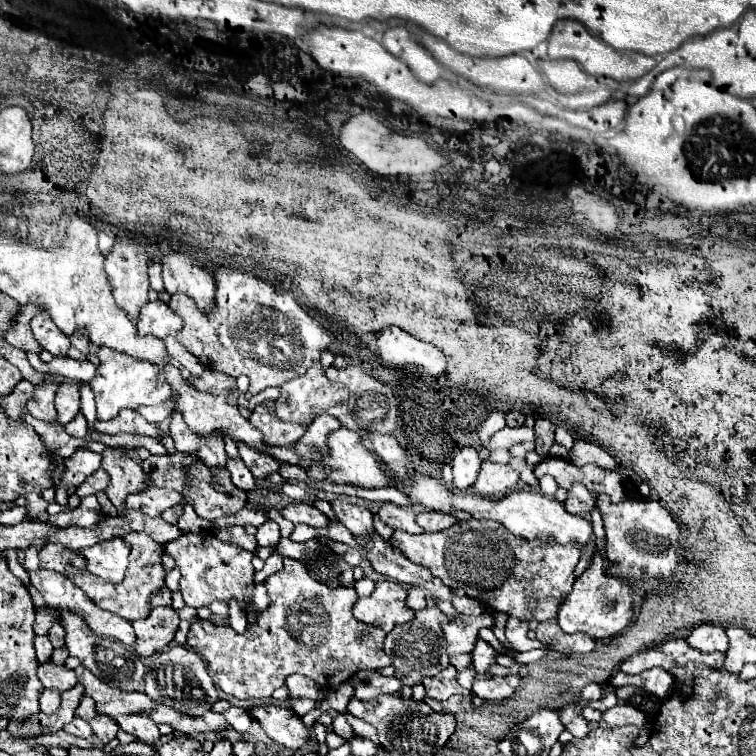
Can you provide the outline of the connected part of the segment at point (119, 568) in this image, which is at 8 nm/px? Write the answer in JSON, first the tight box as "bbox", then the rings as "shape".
{"bbox":[82,538,130,582],"shape":[[[120,538],[100,542],[98,546],[82,550],[82,554],[88,560],[88,570],[92,574],[102,576],[108,582],[122,582],[122,576],[128,568],[130,548]]]}

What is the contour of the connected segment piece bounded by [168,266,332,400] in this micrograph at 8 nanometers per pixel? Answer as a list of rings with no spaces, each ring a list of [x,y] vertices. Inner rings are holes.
[[[220,266],[214,272],[214,282],[216,282],[216,296],[214,296],[214,308],[206,314],[200,308],[196,308],[194,300],[188,294],[174,294],[170,298],[170,308],[182,316],[184,326],[180,332],[176,332],[176,340],[198,358],[200,364],[224,372],[228,376],[240,376],[246,374],[250,384],[246,392],[246,400],[252,396],[260,394],[262,390],[270,386],[282,386],[294,376],[304,374],[318,358],[324,348],[330,346],[332,338],[328,332],[320,326],[318,320],[314,320],[306,310],[298,306],[290,290],[278,290],[272,280],[264,280],[260,276],[248,274],[248,272],[238,272],[230,266]]]

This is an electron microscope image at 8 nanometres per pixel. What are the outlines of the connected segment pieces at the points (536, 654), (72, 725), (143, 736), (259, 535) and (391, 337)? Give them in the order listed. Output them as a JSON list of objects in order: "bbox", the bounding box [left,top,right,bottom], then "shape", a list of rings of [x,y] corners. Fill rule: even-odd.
[{"bbox":[514,650,550,664],"shape":[[[550,650],[518,652],[518,654],[514,654],[514,662],[516,662],[516,664],[534,664],[534,662],[538,662],[540,658],[544,658],[544,656],[548,656],[548,654],[550,654]]]},{"bbox":[64,718,92,738],"shape":[[[74,718],[72,722],[68,722],[68,724],[64,726],[64,730],[66,730],[68,734],[76,734],[76,736],[82,736],[82,738],[90,738],[90,736],[92,736],[90,724],[84,722],[82,718]]]},{"bbox":[116,714,160,744],"shape":[[[124,714],[124,716],[118,716],[116,722],[124,732],[134,734],[138,740],[152,744],[154,740],[160,738],[158,726],[154,726],[148,714]]]},{"bbox":[256,522,280,546],"shape":[[[266,522],[258,528],[256,532],[256,540],[260,546],[276,546],[280,542],[280,530],[278,530],[278,524],[276,522]]]},{"bbox":[378,326,446,376],"shape":[[[388,326],[378,334],[378,354],[394,366],[422,366],[433,376],[446,372],[446,356],[440,348],[414,338],[410,332]]]}]

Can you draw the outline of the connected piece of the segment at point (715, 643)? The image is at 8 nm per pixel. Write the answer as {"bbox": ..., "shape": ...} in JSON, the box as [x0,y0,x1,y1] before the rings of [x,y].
{"bbox":[686,624,726,652],"shape":[[[700,624],[694,626],[690,636],[686,638],[686,644],[698,652],[726,652],[726,634],[724,628],[718,624]]]}

